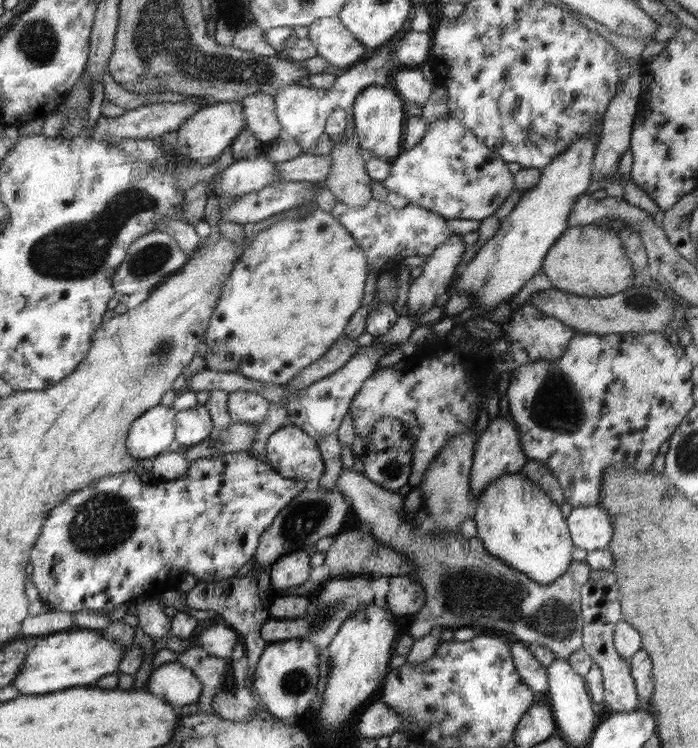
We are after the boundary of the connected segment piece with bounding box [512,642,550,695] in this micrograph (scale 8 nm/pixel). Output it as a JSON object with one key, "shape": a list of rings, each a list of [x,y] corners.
{"shape":[[[516,642],[512,644],[512,654],[515,659],[516,670],[523,678],[523,682],[532,691],[547,695],[548,673],[547,667],[535,657],[534,652],[524,643]]]}

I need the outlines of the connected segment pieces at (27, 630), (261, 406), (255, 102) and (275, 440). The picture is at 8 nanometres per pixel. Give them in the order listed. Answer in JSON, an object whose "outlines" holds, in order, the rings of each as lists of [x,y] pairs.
{"outlines":[[[[52,611],[40,616],[29,617],[24,622],[22,638],[29,640],[33,636],[44,636],[65,631],[76,630],[72,613]]],[[[235,390],[228,393],[227,409],[234,423],[259,423],[266,417],[270,402],[256,392]]],[[[250,94],[242,101],[247,117],[247,130],[261,143],[274,142],[283,137],[282,124],[275,110],[275,99],[270,94]]],[[[285,424],[267,442],[267,462],[288,478],[316,485],[326,472],[322,451],[303,428]]]]}

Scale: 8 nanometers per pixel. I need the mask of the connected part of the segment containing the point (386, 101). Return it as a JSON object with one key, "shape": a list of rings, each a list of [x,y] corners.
{"shape":[[[370,86],[355,101],[353,118],[360,148],[372,156],[389,159],[396,158],[404,151],[403,142],[406,135],[404,126],[404,102],[394,88]]]}

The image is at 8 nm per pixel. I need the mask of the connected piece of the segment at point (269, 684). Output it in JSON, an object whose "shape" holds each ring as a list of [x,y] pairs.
{"shape":[[[300,639],[269,643],[256,663],[251,686],[254,693],[260,696],[262,706],[266,706],[276,718],[284,720],[286,716],[302,715],[310,706],[312,698],[318,694],[316,686],[322,680],[318,664],[320,660],[315,643]]]}

